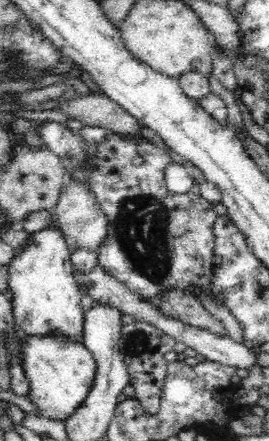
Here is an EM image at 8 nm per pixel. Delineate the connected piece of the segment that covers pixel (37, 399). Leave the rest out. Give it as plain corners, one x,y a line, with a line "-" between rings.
40,333
23,335
20,343
20,364
29,379
30,400
37,407
38,414
51,420
64,421
87,398
91,390
92,380
95,378
96,362
91,351
77,339
62,333

